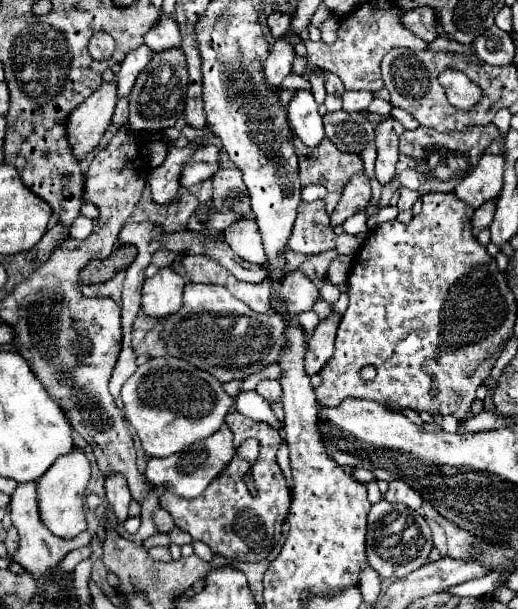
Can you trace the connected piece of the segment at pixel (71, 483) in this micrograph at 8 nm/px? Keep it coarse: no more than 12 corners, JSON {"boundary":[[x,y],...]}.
{"boundary":[[81,449],[59,457],[37,481],[41,521],[73,539],[87,529],[91,475]]}

